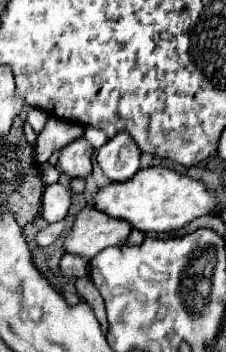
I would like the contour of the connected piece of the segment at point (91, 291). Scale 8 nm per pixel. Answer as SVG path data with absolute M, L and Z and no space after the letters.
M85 276L85 278L77 278L75 280L75 288L77 292L85 298L85 302L93 308L97 320L101 322L101 328L103 328L103 334L107 334L107 316L105 316L105 304L103 304L103 298L99 296L99 290L91 284L91 278Z

